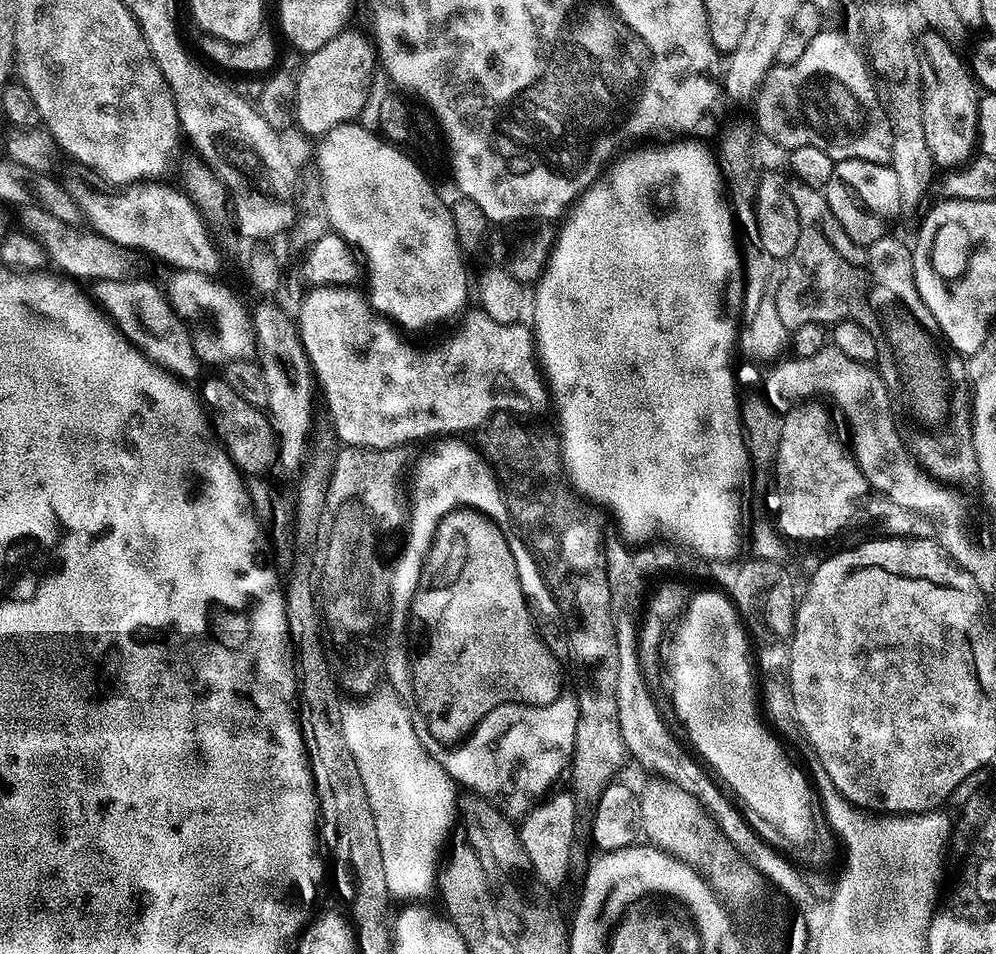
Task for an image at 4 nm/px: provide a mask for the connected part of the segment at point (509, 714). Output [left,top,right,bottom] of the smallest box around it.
[446,694,580,820]

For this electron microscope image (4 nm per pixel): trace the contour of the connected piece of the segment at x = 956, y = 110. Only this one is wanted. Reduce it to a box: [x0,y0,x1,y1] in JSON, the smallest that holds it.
[918,31,978,170]

